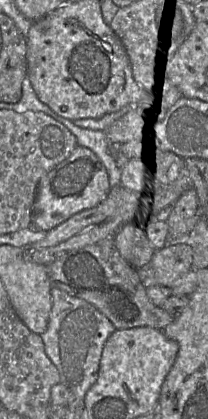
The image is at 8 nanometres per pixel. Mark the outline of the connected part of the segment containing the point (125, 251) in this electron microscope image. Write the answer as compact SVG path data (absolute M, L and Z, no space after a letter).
M143 221L125 226L113 236L113 241L120 255L136 269L149 264L156 251L156 244Z

